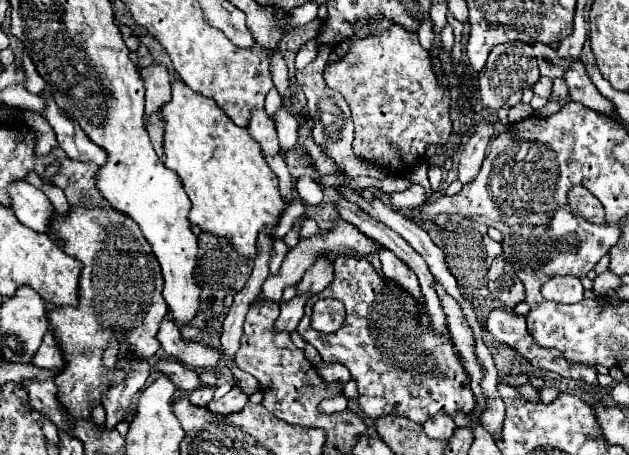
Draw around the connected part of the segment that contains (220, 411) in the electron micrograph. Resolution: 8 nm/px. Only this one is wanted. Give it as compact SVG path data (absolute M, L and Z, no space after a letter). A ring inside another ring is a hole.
M234 385L222 399L218 399L218 401L214 399L206 407L216 415L232 415L232 413L238 413L240 409L244 409L246 403L248 403L248 395L242 389L236 389L236 385Z

